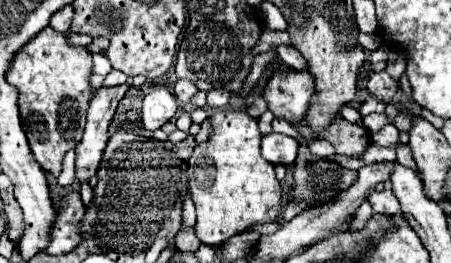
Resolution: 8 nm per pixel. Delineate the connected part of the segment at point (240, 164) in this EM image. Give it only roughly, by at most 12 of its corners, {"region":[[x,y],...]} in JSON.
{"region":[[244,111],[212,115],[188,161],[196,237],[278,221],[282,187]]}

